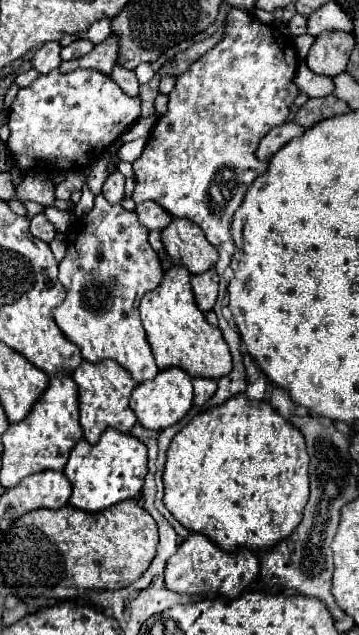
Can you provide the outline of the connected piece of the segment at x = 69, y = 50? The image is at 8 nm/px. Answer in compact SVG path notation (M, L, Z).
M76 40L72 42L70 46L62 48L62 60L74 60L74 58L80 58L80 56L86 56L88 52L92 52L94 44L90 40Z

